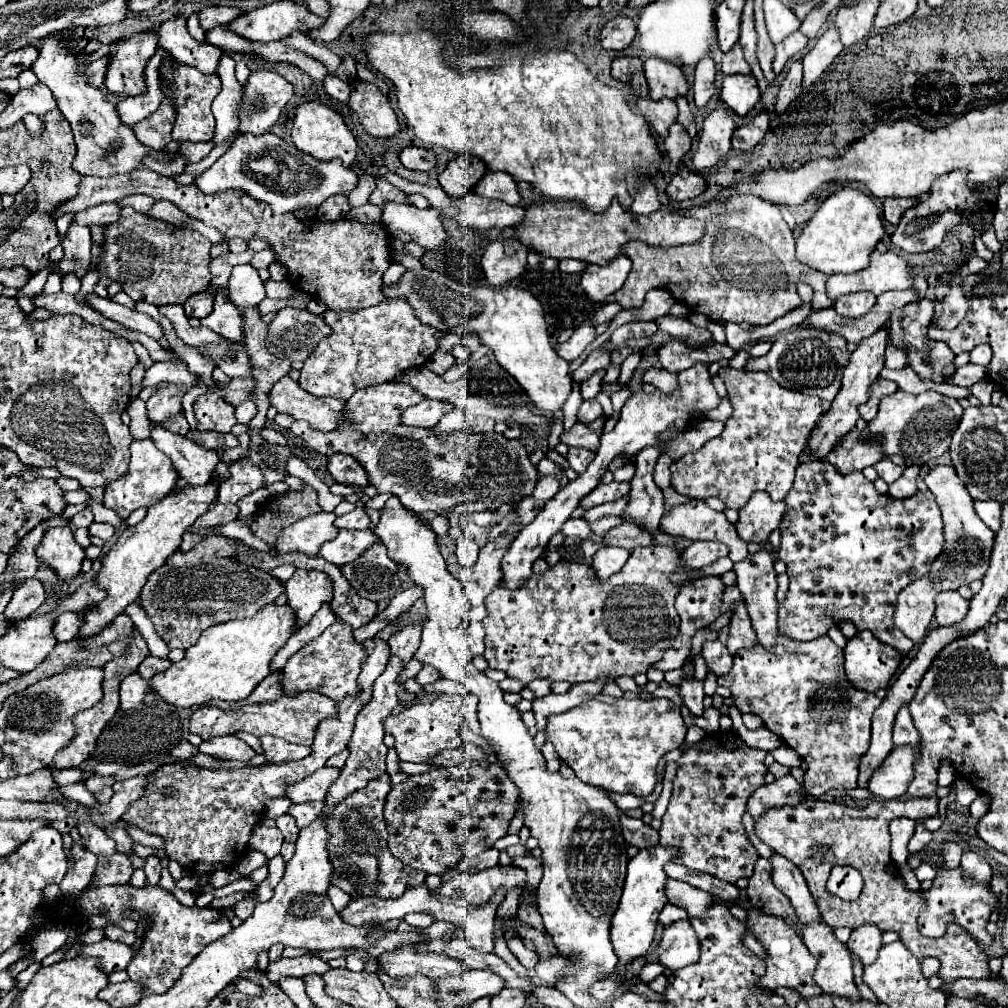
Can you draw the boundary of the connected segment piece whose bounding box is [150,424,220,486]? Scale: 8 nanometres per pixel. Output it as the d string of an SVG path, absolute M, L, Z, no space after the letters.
M160 424L152 430L150 436L160 452L164 452L172 464L176 466L176 472L180 474L180 480L190 486L202 486L208 484L214 476L214 468L220 462L218 452L206 450L204 446L196 446L192 440L180 434L172 434L164 430Z

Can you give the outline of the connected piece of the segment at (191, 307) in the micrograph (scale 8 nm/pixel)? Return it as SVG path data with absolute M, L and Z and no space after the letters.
M200 292L188 298L188 302L184 304L184 310L186 310L186 316L206 318L212 312L212 304L214 304L214 296L210 292Z

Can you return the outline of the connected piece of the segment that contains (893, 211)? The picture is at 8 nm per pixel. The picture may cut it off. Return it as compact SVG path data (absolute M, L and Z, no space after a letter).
M886 198L884 200L884 218L888 224L898 224L900 216L904 210L916 206L918 200L916 198Z

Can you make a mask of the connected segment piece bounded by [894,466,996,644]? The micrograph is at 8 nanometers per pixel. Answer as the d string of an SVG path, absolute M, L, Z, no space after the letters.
M934 466L930 474L924 478L924 482L934 494L936 504L940 506L940 512L944 518L946 544L944 544L944 552L940 554L940 558L936 558L936 562L932 564L932 570L920 580L912 582L898 598L894 622L914 644L920 644L924 640L926 630L934 618L932 598L936 594L946 592L946 590L958 590L960 586L966 586L974 580L984 578L988 570L988 558L992 554L992 546L996 538L996 534L988 526L984 526L984 522L976 516L974 500L968 494L964 482L956 476L952 466Z

